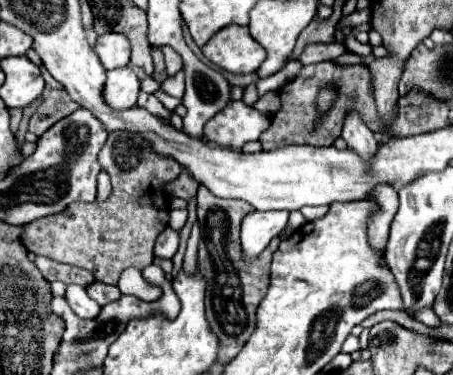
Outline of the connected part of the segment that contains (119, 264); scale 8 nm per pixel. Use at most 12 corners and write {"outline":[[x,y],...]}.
{"outline":[[109,133],[103,203],[23,225],[35,255],[117,285],[151,265],[181,167]]}

